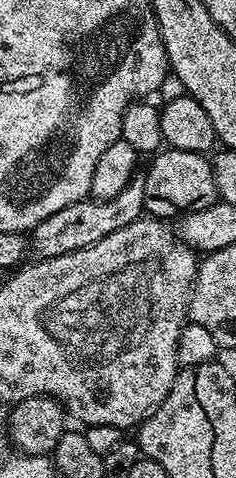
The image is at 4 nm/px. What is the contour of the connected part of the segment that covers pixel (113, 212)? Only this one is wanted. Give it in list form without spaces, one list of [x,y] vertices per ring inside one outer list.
[[[129,179],[124,189],[114,198],[98,200],[85,198],[78,202],[70,202],[70,206],[62,206],[50,218],[42,218],[36,228],[30,232],[30,248],[41,260],[54,258],[58,254],[70,254],[74,250],[82,250],[86,246],[94,246],[106,238],[106,234],[114,234],[114,230],[122,230],[122,226],[130,226],[130,222],[141,219],[144,210],[143,179]]]

